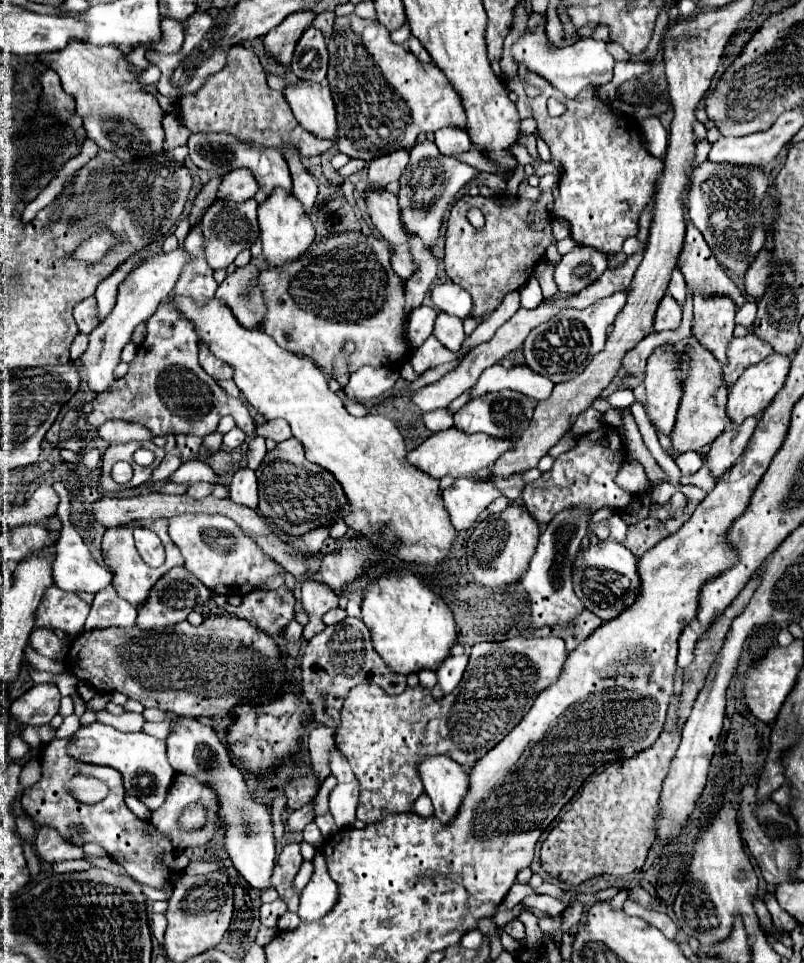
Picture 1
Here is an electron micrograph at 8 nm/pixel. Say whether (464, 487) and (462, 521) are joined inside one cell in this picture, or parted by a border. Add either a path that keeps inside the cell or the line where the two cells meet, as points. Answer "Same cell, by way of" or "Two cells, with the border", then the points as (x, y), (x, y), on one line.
Same cell, by way of (462, 504)

